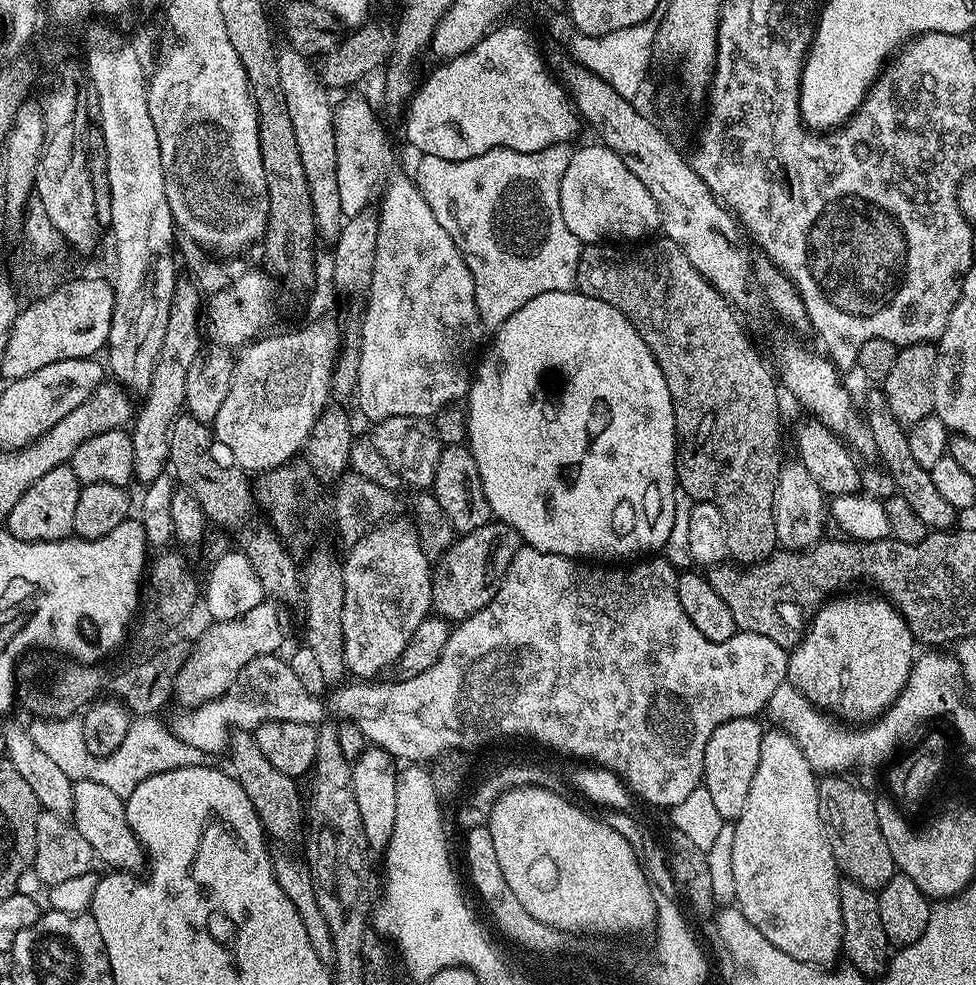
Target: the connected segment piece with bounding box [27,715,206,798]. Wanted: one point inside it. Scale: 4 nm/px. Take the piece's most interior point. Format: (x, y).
(148, 749)

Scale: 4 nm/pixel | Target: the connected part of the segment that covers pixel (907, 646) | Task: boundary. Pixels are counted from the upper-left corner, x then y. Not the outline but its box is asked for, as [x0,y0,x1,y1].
[787,598,918,722]

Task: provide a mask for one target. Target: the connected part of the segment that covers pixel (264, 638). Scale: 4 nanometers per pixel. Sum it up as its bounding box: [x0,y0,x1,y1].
[175,598,284,706]

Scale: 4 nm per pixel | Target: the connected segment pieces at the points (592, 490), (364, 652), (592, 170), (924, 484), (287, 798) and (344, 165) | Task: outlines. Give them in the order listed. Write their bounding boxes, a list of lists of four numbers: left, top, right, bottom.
[[466,290,678,562],[342,519,433,678],[560,142,660,245],[862,386,958,530],[226,729,304,842],[334,96,396,217]]

